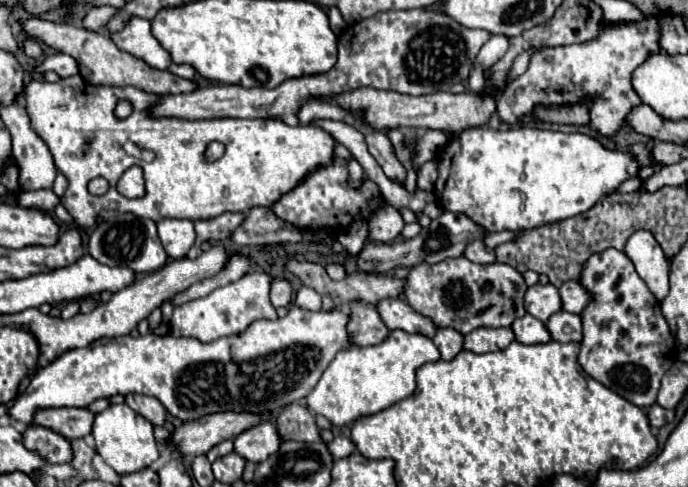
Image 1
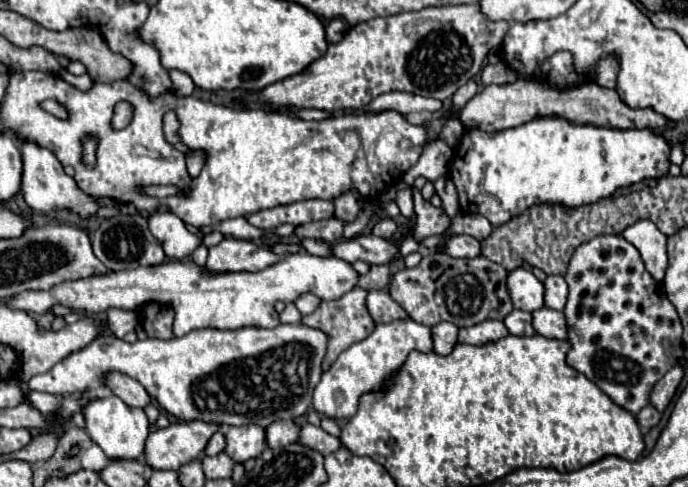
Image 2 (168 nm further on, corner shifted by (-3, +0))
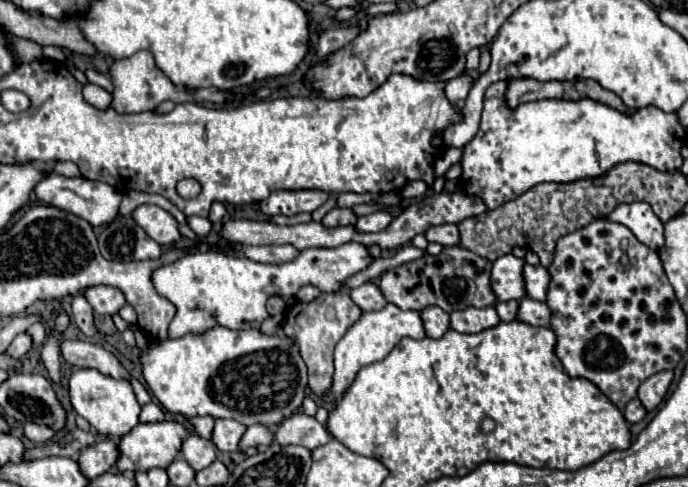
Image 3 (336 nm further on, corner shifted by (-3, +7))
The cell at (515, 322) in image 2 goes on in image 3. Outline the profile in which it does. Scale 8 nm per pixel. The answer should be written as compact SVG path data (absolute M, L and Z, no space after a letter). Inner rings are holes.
M503 301L495 305L501 321L515 321L515 315L519 311L519 301Z

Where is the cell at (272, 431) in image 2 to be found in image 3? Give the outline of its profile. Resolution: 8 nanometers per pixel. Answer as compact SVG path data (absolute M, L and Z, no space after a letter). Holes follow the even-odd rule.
M261 423L247 427L243 439L241 439L241 449L247 447L257 447L257 445L271 445L273 443L273 431L271 427L263 427Z

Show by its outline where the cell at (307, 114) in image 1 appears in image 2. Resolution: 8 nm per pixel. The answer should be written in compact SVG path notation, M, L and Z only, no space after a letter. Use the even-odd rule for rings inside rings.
M391 92L391 94L381 94L379 98L375 98L375 102L371 102L371 106L365 106L359 112L381 112L393 108L405 114L409 122L425 124L427 118L433 116L433 112L439 112L443 108L443 102L411 92Z

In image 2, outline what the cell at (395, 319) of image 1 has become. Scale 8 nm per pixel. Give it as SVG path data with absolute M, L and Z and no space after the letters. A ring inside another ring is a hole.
M371 290L367 292L367 310L369 314L373 314L373 320L379 322L391 322L395 318L407 318L407 314L403 314L401 306L397 302L393 302L393 298L387 294L387 290Z

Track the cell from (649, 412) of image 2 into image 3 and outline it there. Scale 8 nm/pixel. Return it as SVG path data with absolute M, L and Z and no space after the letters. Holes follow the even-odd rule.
M631 399L631 401L627 403L627 407L623 409L623 415L625 415L625 419L627 419L629 423L639 423L639 421L647 415L647 411L645 411L645 407L639 403L639 399Z

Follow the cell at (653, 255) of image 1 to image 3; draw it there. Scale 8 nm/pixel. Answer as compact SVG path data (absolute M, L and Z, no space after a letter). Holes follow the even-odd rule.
M647 203L619 205L607 219L629 227L631 233L649 249L659 251L659 247L663 247L663 223Z

